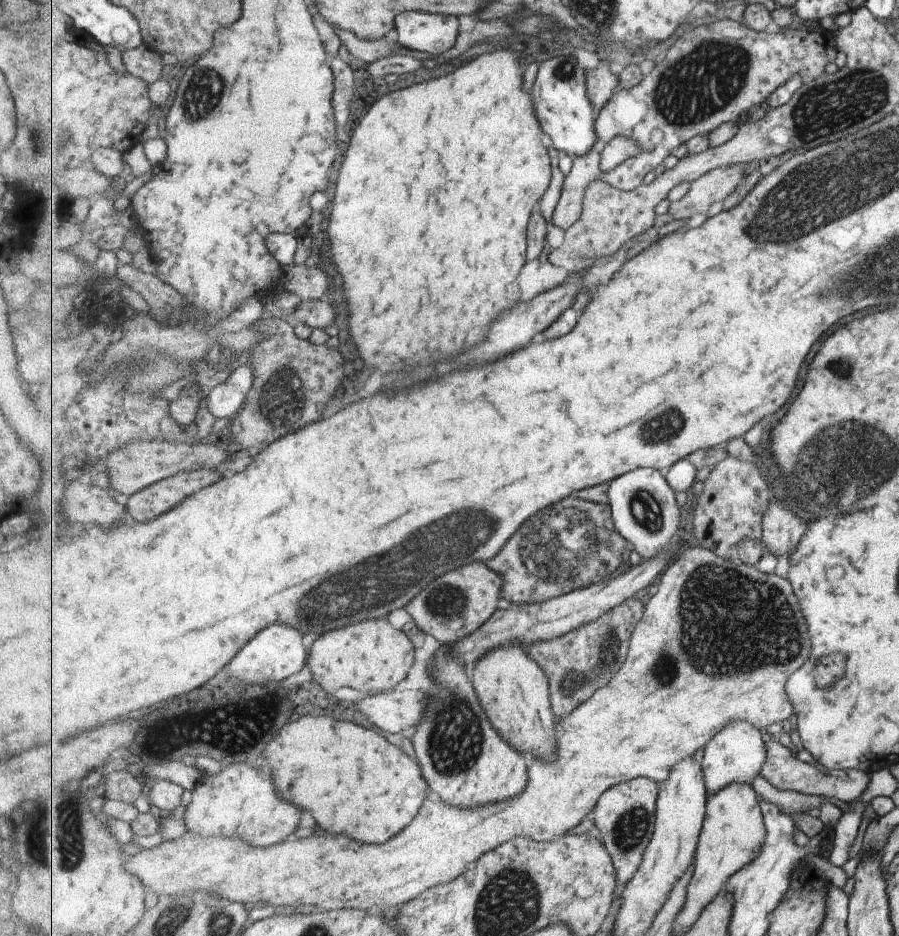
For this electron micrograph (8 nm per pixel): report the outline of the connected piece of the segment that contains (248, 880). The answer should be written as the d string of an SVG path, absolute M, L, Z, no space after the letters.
M685 544L681 546L679 554L674 558L674 561L669 564L669 567L662 574L658 582L657 592L650 598L644 610L644 617L632 636L632 645L629 646L629 654L625 664L621 670L613 676L611 682L607 686L603 686L597 690L597 694L593 694L593 698L585 704L581 704L577 710L573 710L573 714L569 714L567 718L558 720L557 725L557 758L553 762L547 760L530 761L528 785L519 798L509 798L509 802L495 802L493 806L477 806L477 808L457 808L451 806L447 802L431 802L427 800L421 806L419 816L397 836L391 838L385 844L363 844L363 842L355 842L349 836L331 836L331 834L315 834L309 838L295 838L295 840L286 839L281 844L275 844L271 848L257 848L251 846L249 842L245 842L239 836L229 836L229 838L215 838L214 836L201 837L194 834L184 834L181 837L169 841L163 841L159 845L151 849L143 849L135 855L129 857L127 862L127 872L135 874L143 886L149 886L155 890L155 886L159 888L159 892L163 894L171 894L171 896L183 895L185 890L198 890L207 892L209 895L215 895L217 898L225 898L230 902L240 902L245 904L249 911L252 907L273 906L276 912L296 913L296 910L309 910L316 908L319 911L333 910L365 910L378 911L385 910L391 907L396 908L398 904L406 904L419 898L421 894L427 893L428 890L436 889L437 886L453 882L455 878L461 876L471 866L473 866L483 854L487 854L501 844L513 840L513 838L533 838L537 842L549 842L555 840L558 836L567 834L569 830L573 830L575 826L579 826L583 822L583 818L596 810L596 806L600 801L601 795L612 788L612 786L636 779L637 777L649 777L656 783L661 784L668 780L669 774L673 772L673 766L677 766L679 762L685 762L687 758L693 758L697 750L705 750L706 746L717 736L721 734L721 730L725 730L725 726L729 726L733 720L747 720L752 722L753 726L757 726L759 730L767 730L767 727L773 723L781 723L785 726L794 724L796 716L796 707L793 706L792 699L789 698L788 682L789 678L801 670L803 666L807 666L811 661L812 643L809 642L809 628L805 622L805 616L799 608L799 600L793 594L793 586L787 582L787 578L777 576L777 574L765 574L761 572L756 565L749 566L743 562L733 562L725 560L721 556L717 556L715 552L707 550L707 548L699 545L689 546Z

